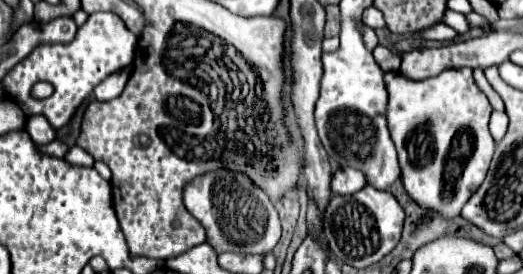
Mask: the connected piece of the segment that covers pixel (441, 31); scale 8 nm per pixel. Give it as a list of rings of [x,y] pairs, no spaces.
[[[438,23],[438,25],[434,25],[432,29],[422,31],[422,37],[424,37],[424,39],[434,39],[434,41],[452,41],[456,35],[458,35],[458,33],[456,33],[452,27],[448,27],[446,23]]]

